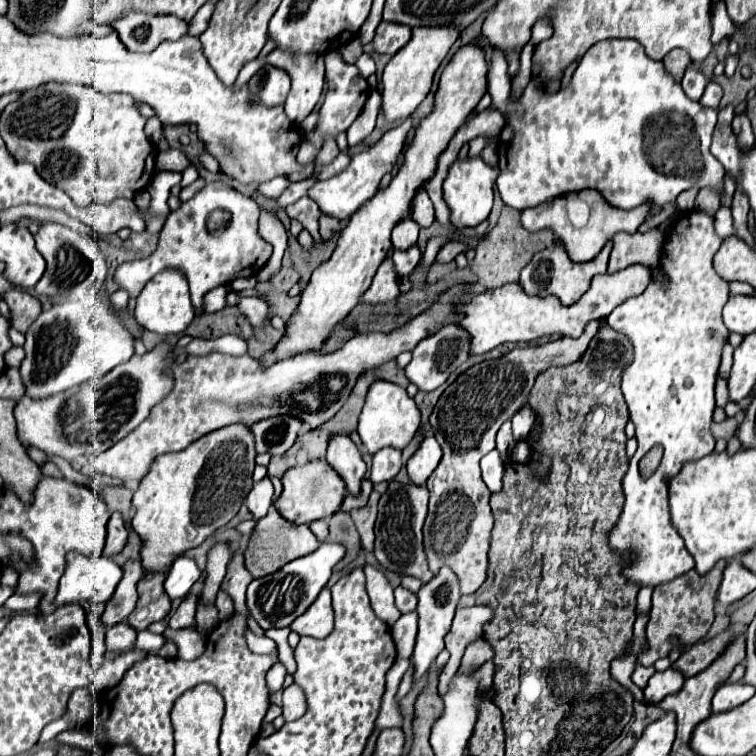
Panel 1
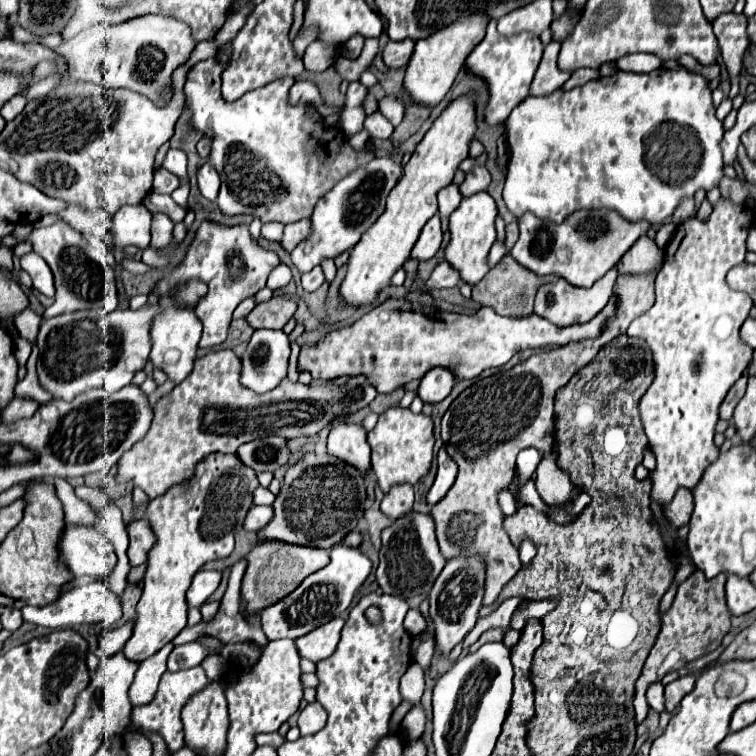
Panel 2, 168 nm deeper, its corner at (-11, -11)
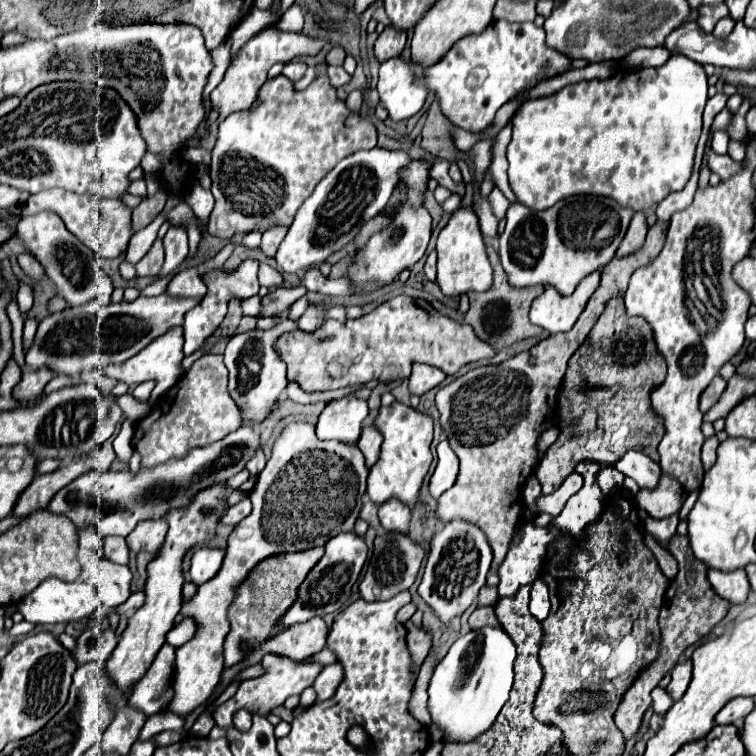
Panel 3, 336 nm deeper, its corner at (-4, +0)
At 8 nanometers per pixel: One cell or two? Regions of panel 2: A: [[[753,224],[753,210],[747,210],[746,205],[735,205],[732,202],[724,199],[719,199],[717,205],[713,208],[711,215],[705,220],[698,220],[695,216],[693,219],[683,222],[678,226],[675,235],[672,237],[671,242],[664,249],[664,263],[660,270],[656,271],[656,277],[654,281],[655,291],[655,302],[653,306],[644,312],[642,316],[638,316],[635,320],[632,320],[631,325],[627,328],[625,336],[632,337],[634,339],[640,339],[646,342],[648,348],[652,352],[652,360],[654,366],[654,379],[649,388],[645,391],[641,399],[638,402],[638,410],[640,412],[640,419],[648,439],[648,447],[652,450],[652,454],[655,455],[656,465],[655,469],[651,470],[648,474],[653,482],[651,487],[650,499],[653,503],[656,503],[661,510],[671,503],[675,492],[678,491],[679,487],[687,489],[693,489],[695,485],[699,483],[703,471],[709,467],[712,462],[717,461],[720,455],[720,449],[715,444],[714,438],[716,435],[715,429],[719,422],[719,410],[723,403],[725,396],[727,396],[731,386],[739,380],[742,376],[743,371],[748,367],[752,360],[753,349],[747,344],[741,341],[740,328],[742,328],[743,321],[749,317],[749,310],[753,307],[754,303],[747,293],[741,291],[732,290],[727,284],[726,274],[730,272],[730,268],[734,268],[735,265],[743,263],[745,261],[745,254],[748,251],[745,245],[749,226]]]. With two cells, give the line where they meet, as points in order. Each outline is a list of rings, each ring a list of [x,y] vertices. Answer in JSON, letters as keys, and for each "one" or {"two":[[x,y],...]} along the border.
{"A":"one"}

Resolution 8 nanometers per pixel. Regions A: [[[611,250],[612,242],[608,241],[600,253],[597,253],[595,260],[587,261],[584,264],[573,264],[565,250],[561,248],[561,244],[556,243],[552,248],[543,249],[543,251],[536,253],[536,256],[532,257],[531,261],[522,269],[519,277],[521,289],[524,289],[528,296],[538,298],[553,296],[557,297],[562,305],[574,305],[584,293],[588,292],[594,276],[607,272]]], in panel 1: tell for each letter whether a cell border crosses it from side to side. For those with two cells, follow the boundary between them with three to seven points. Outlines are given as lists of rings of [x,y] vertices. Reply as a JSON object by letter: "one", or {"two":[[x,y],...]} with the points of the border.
{"A":"one"}

